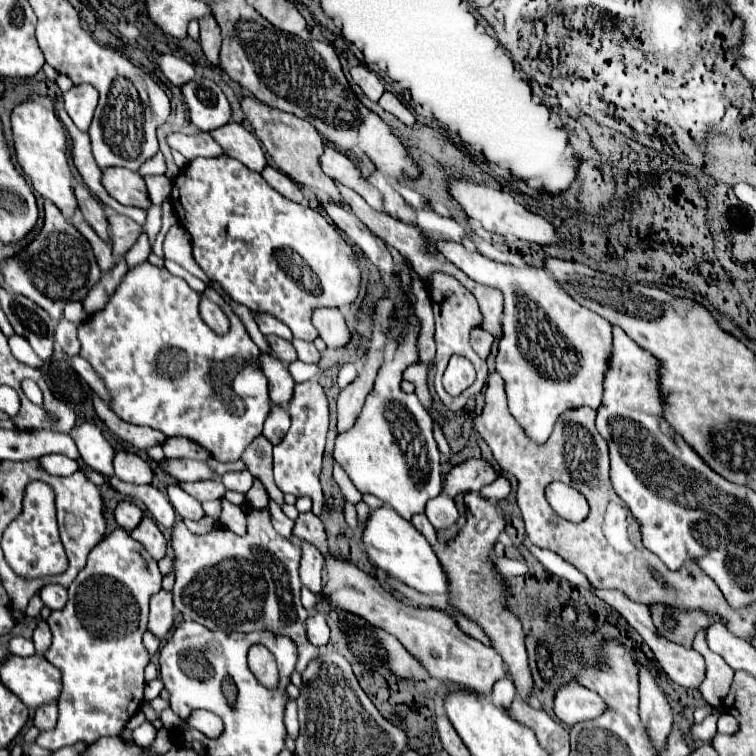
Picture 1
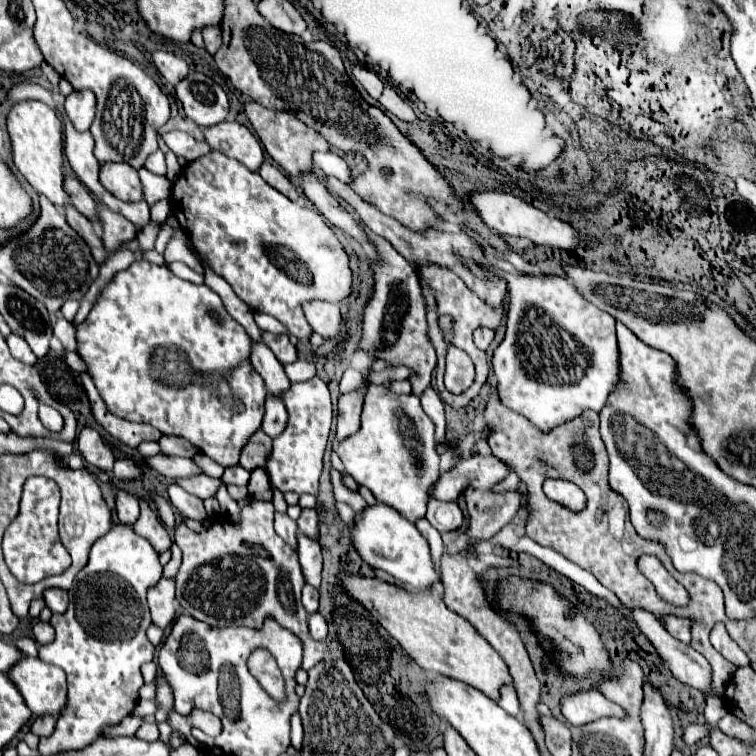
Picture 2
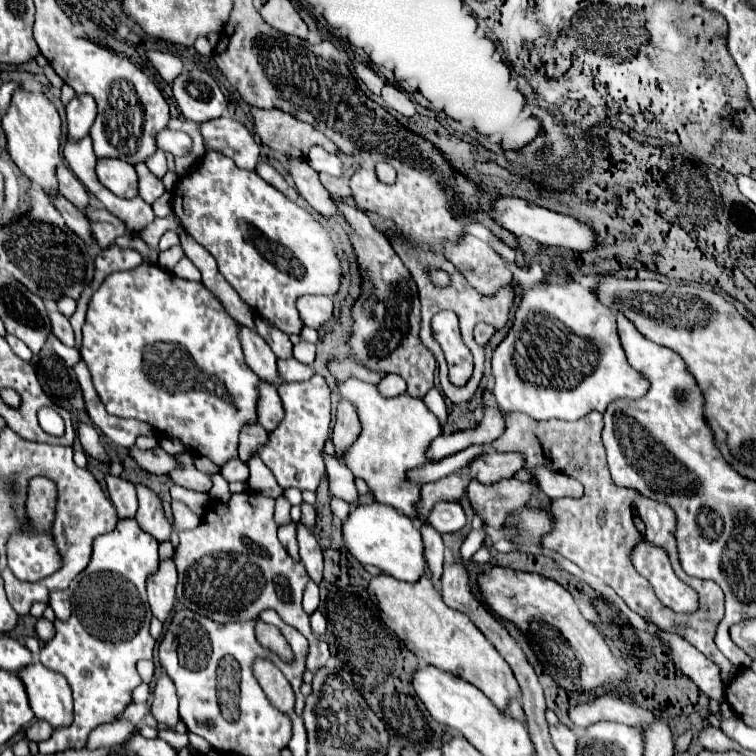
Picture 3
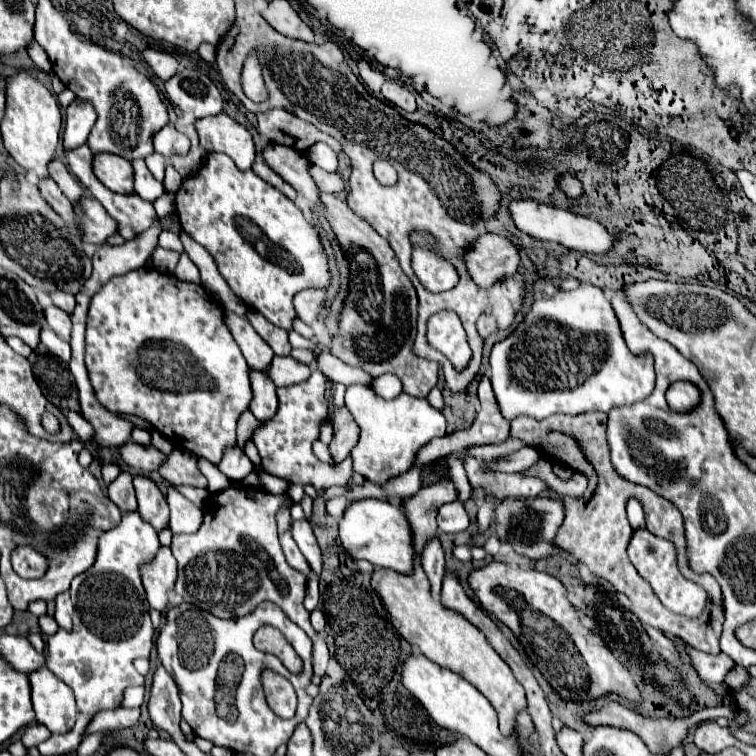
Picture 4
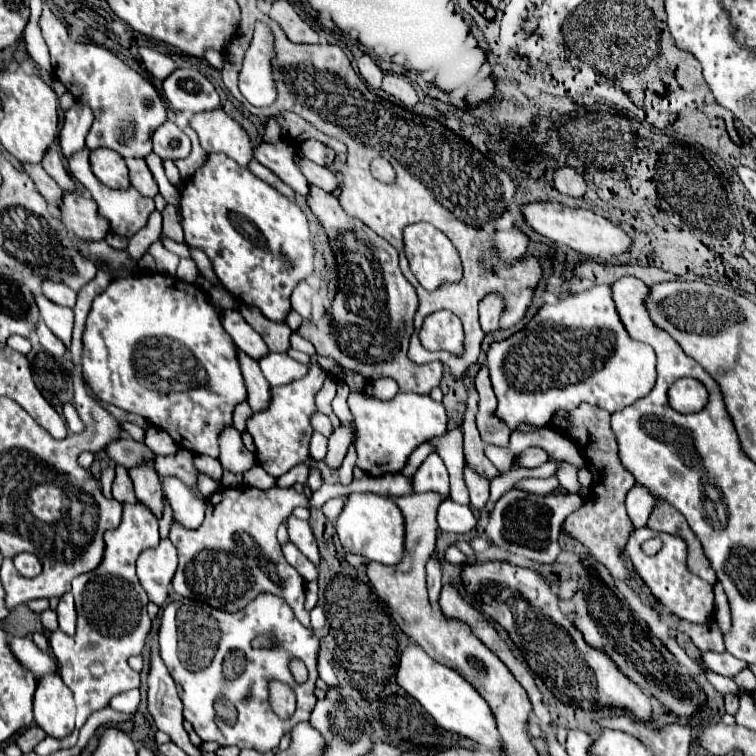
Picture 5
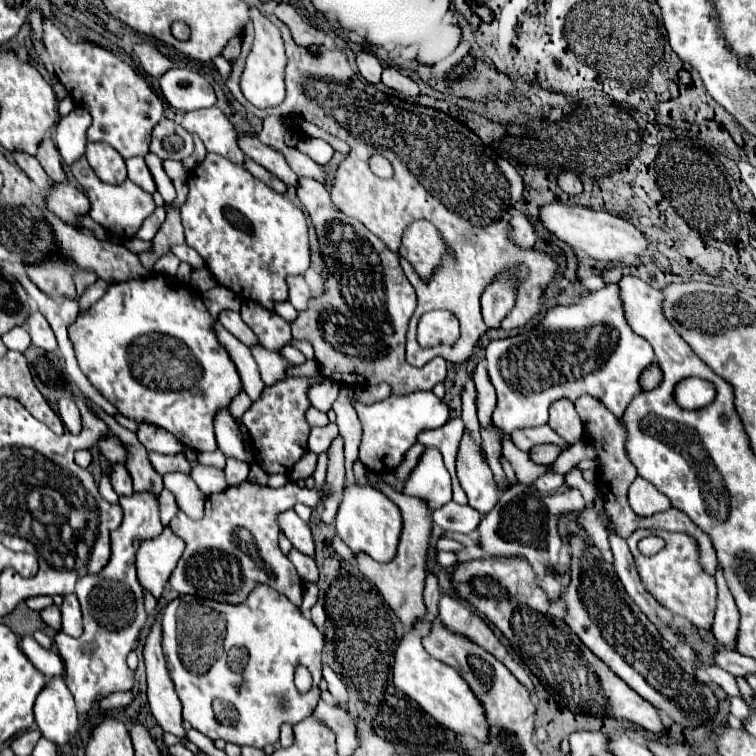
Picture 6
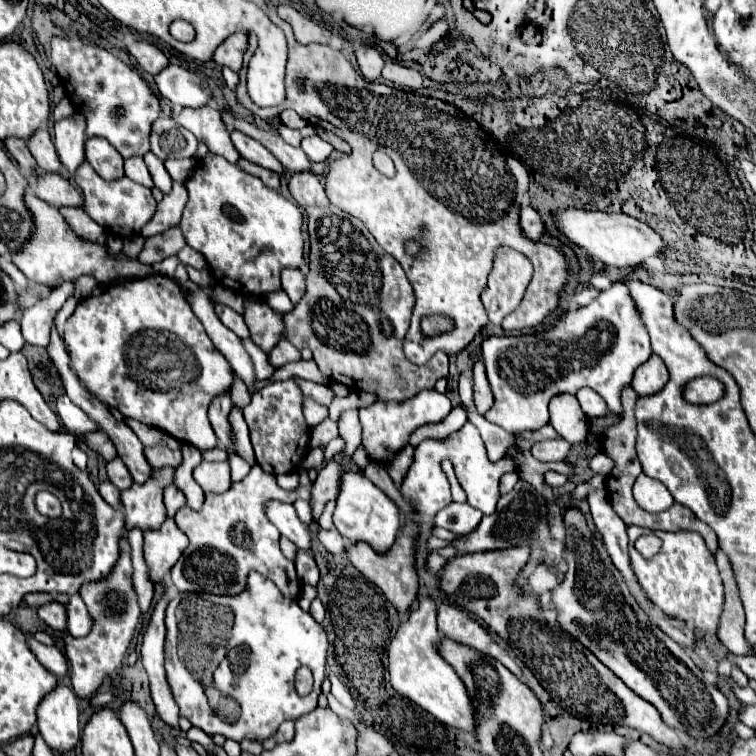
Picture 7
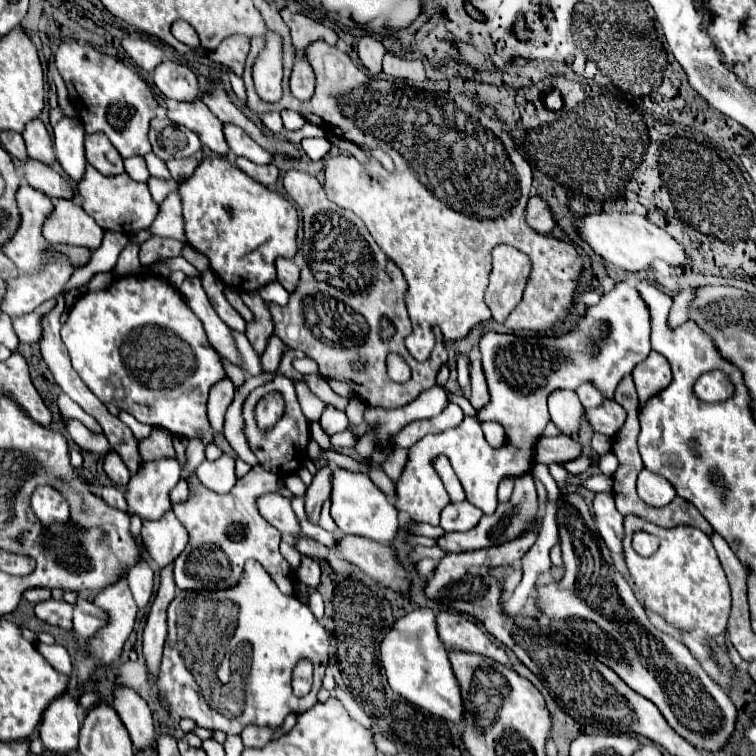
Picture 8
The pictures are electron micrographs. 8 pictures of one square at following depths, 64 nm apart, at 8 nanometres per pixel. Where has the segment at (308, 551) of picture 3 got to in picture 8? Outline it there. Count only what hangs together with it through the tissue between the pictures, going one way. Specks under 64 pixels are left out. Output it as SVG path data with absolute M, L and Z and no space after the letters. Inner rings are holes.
M264 494L258 500L258 510L282 534L288 534L292 538L300 538L302 536L300 520L296 518L288 498L284 498L280 494Z

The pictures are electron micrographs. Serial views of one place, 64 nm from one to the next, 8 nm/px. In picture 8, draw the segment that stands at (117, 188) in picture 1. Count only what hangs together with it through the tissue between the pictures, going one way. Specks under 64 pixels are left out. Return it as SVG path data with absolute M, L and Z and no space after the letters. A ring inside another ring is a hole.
M104 134L86 136L86 160L104 176L118 176L124 172L118 150Z

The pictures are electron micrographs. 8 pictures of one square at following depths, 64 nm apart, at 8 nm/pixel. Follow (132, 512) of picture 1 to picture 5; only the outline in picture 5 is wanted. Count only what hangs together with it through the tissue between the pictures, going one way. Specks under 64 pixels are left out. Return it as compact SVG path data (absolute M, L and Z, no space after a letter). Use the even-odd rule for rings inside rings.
M116 466L116 478L114 478L114 484L112 484L112 496L120 504L136 504L132 480L130 480L128 470L124 466Z

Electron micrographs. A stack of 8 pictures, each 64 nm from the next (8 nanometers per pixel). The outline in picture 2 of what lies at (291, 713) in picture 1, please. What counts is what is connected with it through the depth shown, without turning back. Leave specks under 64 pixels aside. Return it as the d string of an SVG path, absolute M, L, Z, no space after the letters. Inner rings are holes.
M292 714L292 718L290 718L290 738L292 738L292 746L296 750L300 750L300 744L302 744L302 722L300 722L298 714Z

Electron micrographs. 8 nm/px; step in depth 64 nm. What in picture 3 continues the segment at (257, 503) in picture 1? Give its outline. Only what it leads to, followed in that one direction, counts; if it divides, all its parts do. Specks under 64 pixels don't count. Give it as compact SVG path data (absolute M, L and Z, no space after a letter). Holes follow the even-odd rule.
M254 456L248 462L248 468L250 468L250 478L248 478L250 490L268 498L278 498L280 494L284 494L284 490L276 484L274 474L264 466L264 462L258 456Z

